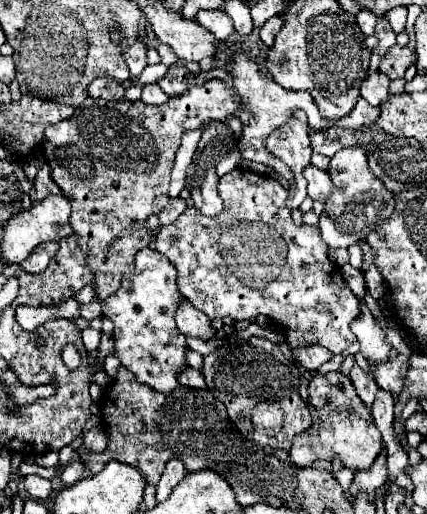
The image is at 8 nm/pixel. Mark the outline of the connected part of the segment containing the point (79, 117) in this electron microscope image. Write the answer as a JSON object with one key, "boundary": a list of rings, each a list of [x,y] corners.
{"boundary":[[[210,79],[204,85],[190,87],[182,95],[170,97],[164,105],[146,105],[142,101],[104,101],[88,97],[74,115],[58,125],[46,127],[42,143],[44,159],[50,167],[54,183],[72,201],[70,227],[80,239],[82,253],[88,257],[88,267],[94,273],[94,289],[98,299],[108,299],[118,291],[120,281],[134,273],[134,255],[152,243],[152,233],[146,227],[146,219],[152,213],[160,213],[168,203],[170,171],[174,167],[174,155],[180,147],[182,133],[206,125],[208,121],[224,121],[236,115],[240,97],[234,89],[228,89],[220,79]]]}

